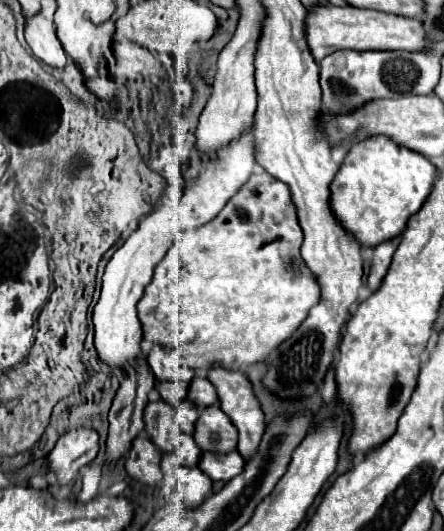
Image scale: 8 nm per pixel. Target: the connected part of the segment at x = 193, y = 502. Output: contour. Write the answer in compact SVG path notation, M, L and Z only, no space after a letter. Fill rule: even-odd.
M173 466L169 472L177 480L177 498L185 504L185 508L197 508L207 496L211 494L211 480L199 470L199 468L189 468L189 466Z

